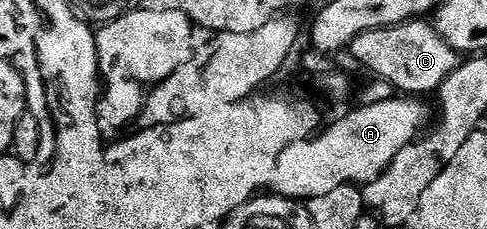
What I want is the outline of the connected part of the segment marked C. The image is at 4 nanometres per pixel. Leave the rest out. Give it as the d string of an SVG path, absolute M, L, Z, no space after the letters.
M421 20L404 27L379 27L359 34L349 45L350 56L382 82L388 83L403 95L423 97L425 93L438 92L441 84L456 71L461 62L456 51L428 20Z

